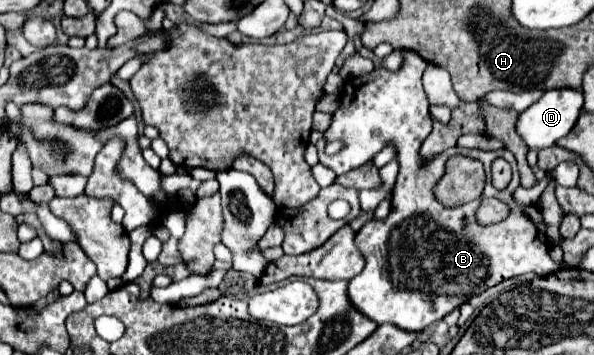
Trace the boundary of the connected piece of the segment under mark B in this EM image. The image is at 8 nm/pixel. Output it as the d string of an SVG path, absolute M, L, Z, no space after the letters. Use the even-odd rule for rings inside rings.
M404 51L406 59L404 59L404 67L400 69L400 73L388 73L388 71L380 71L374 69L368 75L356 77L356 79L348 79L344 83L344 91L340 95L342 105L340 109L332 115L332 123L330 127L324 131L324 137L316 143L318 147L318 157L320 163L330 167L336 175L348 173L352 169L358 168L363 164L372 161L374 155L390 141L394 143L396 151L398 151L398 161L400 161L400 173L392 191L392 211L384 221L368 221L358 233L356 233L356 247L362 253L362 257L366 259L364 269L348 281L348 297L350 303L368 319L372 319L378 325L384 323L392 323L404 331L424 331L426 327L438 323L446 313L450 313L452 309L456 309L458 305L462 305L464 301L468 301L470 297L482 293L484 289L510 279L510 277L518 277L524 273L536 273L536 275L550 275L556 269L560 269L558 263L554 263L548 255L550 243L546 239L546 227L542 223L542 215L540 211L532 205L532 207L518 207L512 201L512 191L520 185L518 181L518 169L516 169L516 159L512 153L508 153L506 149L500 151L472 151L472 149L448 149L440 155L436 155L432 161L428 161L426 165L420 159L420 145L422 141L430 135L432 131L432 117L428 113L428 99L426 93L422 89L422 73L426 69L426 61L416 55L414 51ZM332 141L342 141L344 147L336 153L336 155L326 155L324 147ZM452 155L466 155L472 159L482 161L484 171L486 171L486 187L482 191L482 195L470 203L464 203L460 207L442 207L440 201L434 197L434 187L440 181L440 177L444 175L444 163L448 161L448 157ZM498 157L504 157L510 165L512 165L512 181L506 189L498 191L494 189L492 181L490 181L490 163ZM486 197L496 197L500 201L504 201L510 207L510 215L494 225L480 225L476 221L476 209L478 209L478 201L486 199ZM462 219L468 219L468 225L462 225Z

